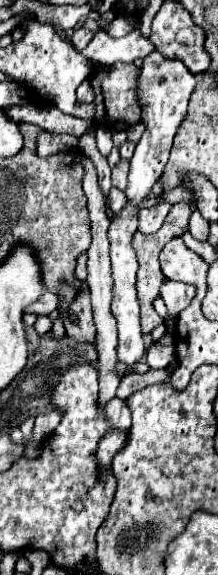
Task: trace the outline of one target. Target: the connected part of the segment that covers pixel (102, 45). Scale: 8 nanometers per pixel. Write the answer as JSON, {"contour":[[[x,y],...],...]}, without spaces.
{"contour":[[[140,30],[130,32],[124,38],[110,38],[106,32],[98,32],[92,42],[82,50],[82,56],[86,56],[94,64],[112,66],[116,62],[136,62],[144,60],[148,54],[154,52],[154,46],[150,40],[146,40]]]}

